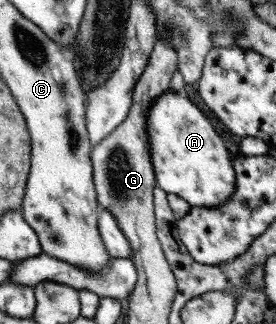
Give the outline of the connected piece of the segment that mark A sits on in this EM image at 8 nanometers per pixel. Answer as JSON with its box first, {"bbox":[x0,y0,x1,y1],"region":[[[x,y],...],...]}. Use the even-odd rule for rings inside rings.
{"bbox":[145,89,236,207],"region":[[[170,89],[155,99],[147,111],[145,128],[158,188],[167,195],[178,195],[190,207],[222,207],[222,203],[232,201],[236,191],[233,156],[187,94]]]}

